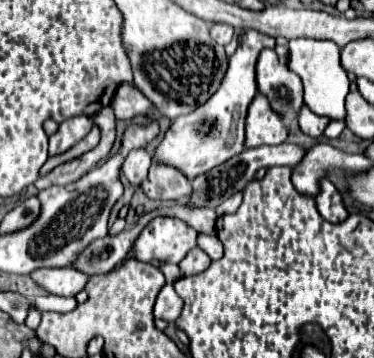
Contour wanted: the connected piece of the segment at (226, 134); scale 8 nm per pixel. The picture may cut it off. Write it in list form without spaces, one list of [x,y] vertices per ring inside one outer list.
[[[244,29],[238,37],[238,49],[230,57],[228,71],[222,79],[220,89],[198,109],[188,115],[182,115],[172,121],[168,131],[164,133],[162,143],[154,151],[154,161],[162,165],[170,165],[184,173],[184,177],[194,179],[200,173],[210,171],[216,165],[222,165],[230,157],[244,151],[244,119],[250,101],[256,95],[256,57],[262,49],[274,47],[274,39],[252,29]]]

